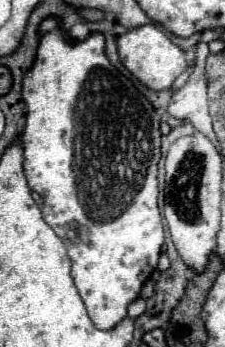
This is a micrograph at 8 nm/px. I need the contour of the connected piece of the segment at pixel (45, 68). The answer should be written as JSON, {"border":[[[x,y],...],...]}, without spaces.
{"border":[[[46,18],[40,26],[40,46],[36,54],[34,66],[24,76],[24,88],[22,98],[26,104],[26,124],[18,137],[18,142],[24,150],[24,174],[28,180],[28,186],[42,198],[42,216],[50,224],[50,228],[56,232],[56,236],[66,244],[68,256],[72,260],[72,276],[74,284],[86,304],[88,316],[100,330],[114,328],[120,320],[128,316],[128,304],[134,302],[140,296],[142,284],[150,278],[150,274],[158,266],[160,248],[164,244],[164,228],[162,228],[162,216],[158,210],[158,160],[160,160],[160,116],[152,108],[152,104],[134,88],[134,84],[114,70],[110,60],[104,54],[104,36],[102,34],[90,34],[84,42],[72,42],[64,36],[60,30],[60,24],[56,18]]]}

